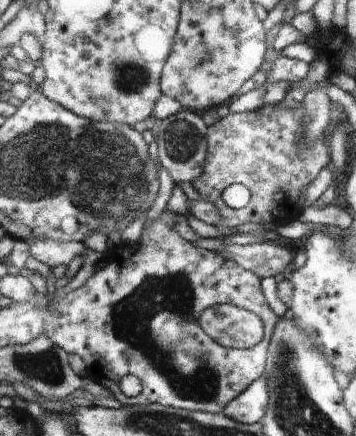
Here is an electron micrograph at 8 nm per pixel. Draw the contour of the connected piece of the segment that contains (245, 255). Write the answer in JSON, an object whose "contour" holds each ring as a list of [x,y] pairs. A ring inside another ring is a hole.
{"contour":[[[267,241],[248,245],[228,244],[216,252],[261,279],[275,277],[279,273],[288,273],[291,269],[292,256],[289,249],[280,246],[277,242]]]}

